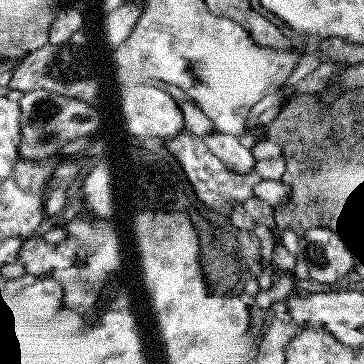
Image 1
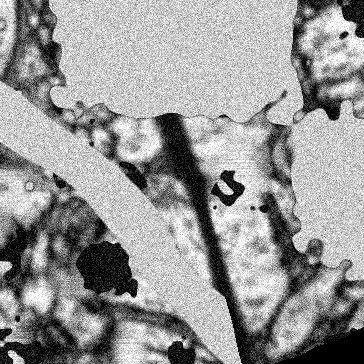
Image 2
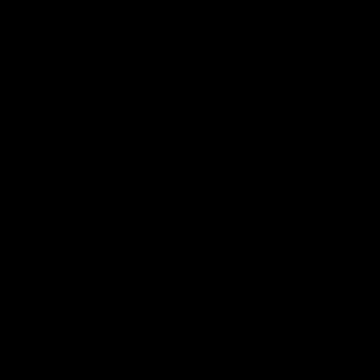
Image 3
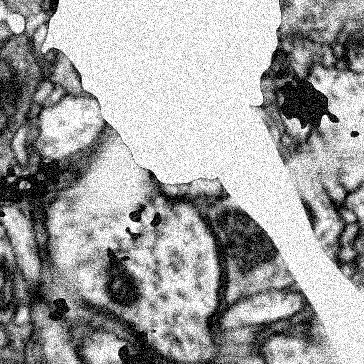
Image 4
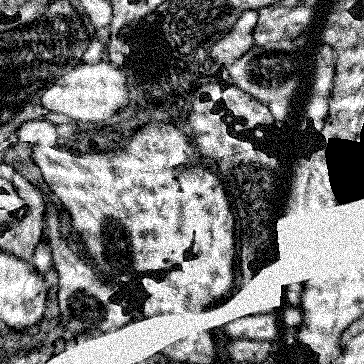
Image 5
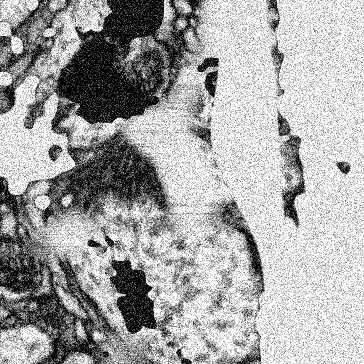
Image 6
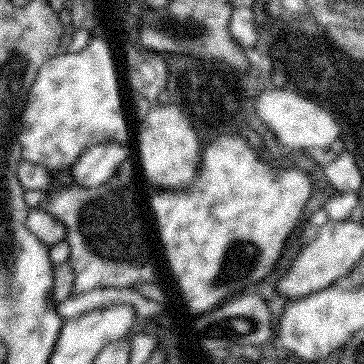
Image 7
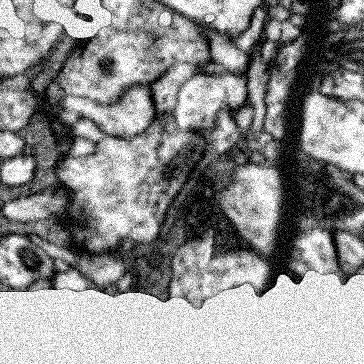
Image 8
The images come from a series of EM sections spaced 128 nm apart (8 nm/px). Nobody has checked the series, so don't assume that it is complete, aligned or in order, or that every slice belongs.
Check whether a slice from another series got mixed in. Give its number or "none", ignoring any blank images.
none

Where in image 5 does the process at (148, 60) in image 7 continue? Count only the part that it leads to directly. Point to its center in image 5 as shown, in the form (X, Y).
(237, 41)

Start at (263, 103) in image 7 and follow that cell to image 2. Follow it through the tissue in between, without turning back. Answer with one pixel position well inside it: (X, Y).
(142, 129)

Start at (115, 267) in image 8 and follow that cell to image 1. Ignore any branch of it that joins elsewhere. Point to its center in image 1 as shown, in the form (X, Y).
(265, 282)

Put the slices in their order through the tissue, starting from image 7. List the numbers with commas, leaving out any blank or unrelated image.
7, 5, 4, 2, 6, 1, 8

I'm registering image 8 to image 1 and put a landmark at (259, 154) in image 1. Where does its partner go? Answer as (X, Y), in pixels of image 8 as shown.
(80, 152)

